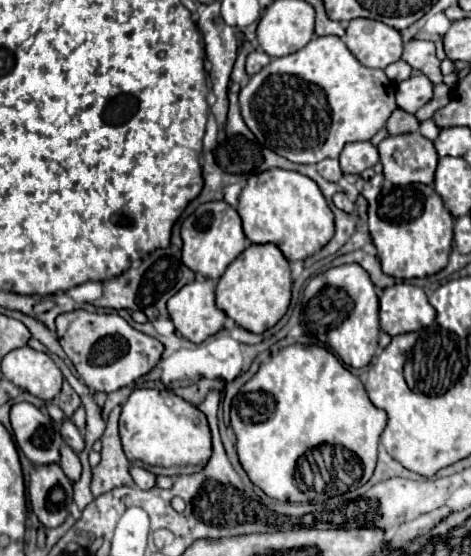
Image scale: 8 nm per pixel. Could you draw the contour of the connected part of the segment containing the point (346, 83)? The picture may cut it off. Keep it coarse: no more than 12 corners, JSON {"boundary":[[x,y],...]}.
{"boundary":[[338,36],[240,90],[262,146],[338,158],[396,110],[394,82]]}

